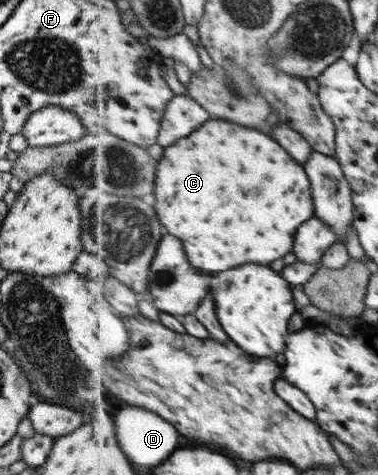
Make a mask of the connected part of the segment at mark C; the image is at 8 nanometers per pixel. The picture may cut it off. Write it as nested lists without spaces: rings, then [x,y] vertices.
[[[212,118],[200,130],[196,130],[192,136],[180,140],[174,146],[169,146],[164,152],[166,152],[166,156],[164,156],[164,160],[160,164],[160,172],[158,172],[158,212],[160,212],[160,218],[170,228],[172,234],[176,234],[184,240],[192,264],[204,272],[224,272],[224,270],[232,270],[232,268],[238,268],[238,266],[248,264],[248,262],[272,264],[274,260],[280,260],[286,254],[295,252],[294,246],[296,246],[296,236],[298,236],[300,226],[316,216],[315,193],[312,192],[311,177],[308,176],[306,168],[296,158],[292,158],[290,152],[280,142],[276,142],[272,136],[268,136],[256,128],[246,128],[246,126],[240,126],[236,122]]]

